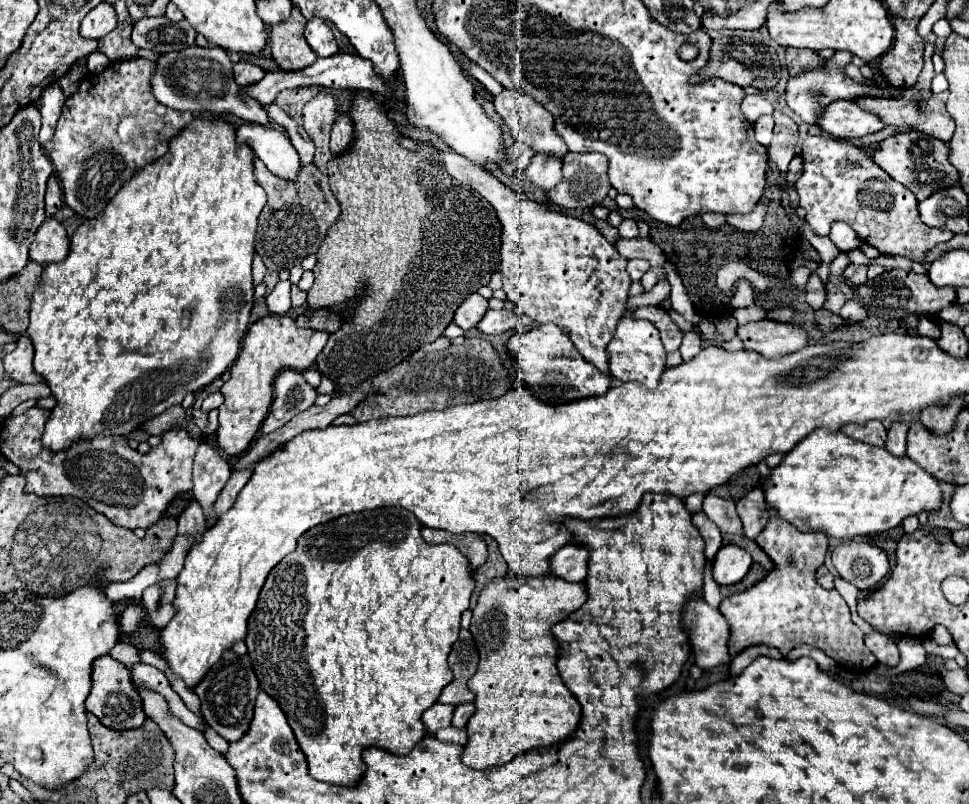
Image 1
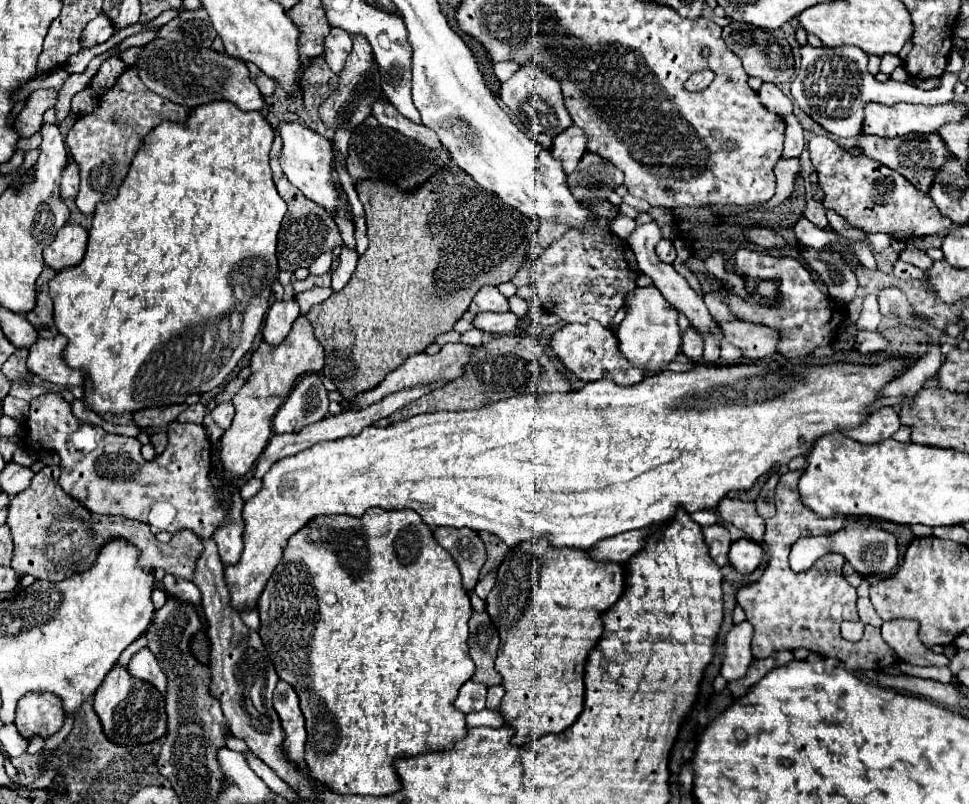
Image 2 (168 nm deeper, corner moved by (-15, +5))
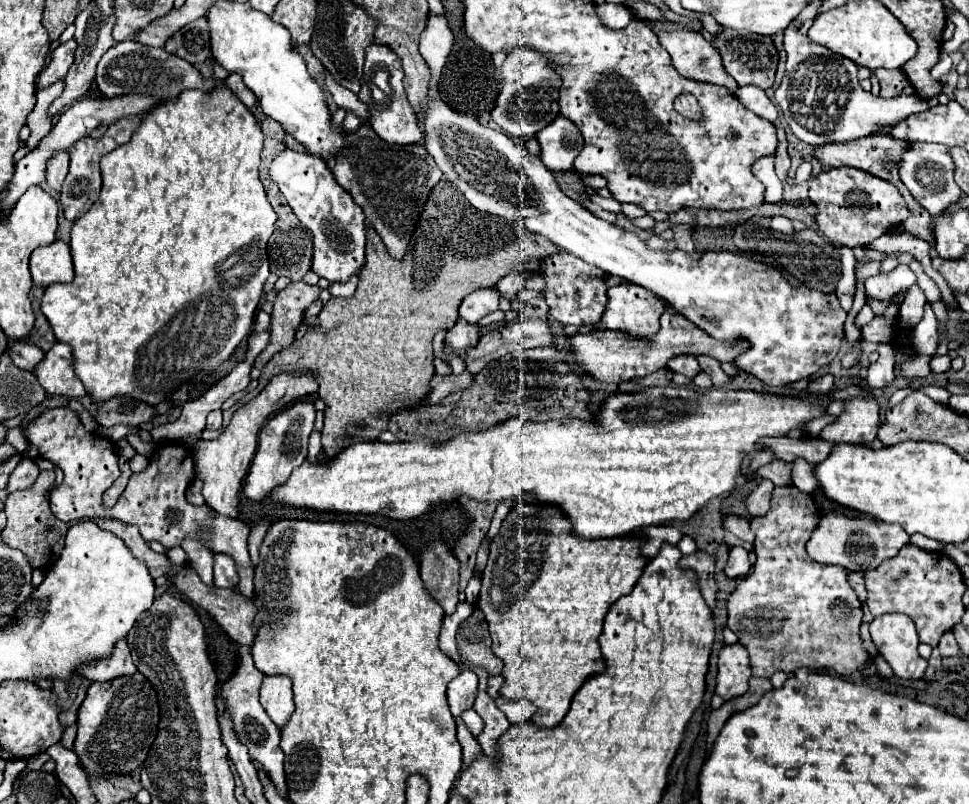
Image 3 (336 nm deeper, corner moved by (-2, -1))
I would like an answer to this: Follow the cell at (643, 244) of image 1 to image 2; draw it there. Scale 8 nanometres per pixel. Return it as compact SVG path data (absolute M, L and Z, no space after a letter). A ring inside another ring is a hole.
M619 215L619 217L615 217L615 219L611 221L611 229L613 229L623 241L627 241L627 237L631 237L631 233L635 231L635 221L629 219L629 217Z

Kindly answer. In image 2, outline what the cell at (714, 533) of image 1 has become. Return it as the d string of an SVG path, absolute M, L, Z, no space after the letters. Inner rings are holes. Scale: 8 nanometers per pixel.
M715 523L709 527L703 527L703 535L705 535L705 541L711 549L711 557L717 561L717 565L725 567L729 563L727 553L729 553L729 545L731 545L729 527Z

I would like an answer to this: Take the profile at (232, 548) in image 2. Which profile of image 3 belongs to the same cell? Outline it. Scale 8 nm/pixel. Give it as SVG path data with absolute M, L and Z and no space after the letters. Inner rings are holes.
M222 553L214 555L214 585L222 589L238 585L238 571L228 555Z

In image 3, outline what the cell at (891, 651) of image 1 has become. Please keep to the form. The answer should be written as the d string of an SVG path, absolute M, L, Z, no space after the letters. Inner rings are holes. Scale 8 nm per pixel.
M886 613L870 623L870 633L880 655L896 675L906 679L924 677L928 661L918 655L918 631L910 617Z

